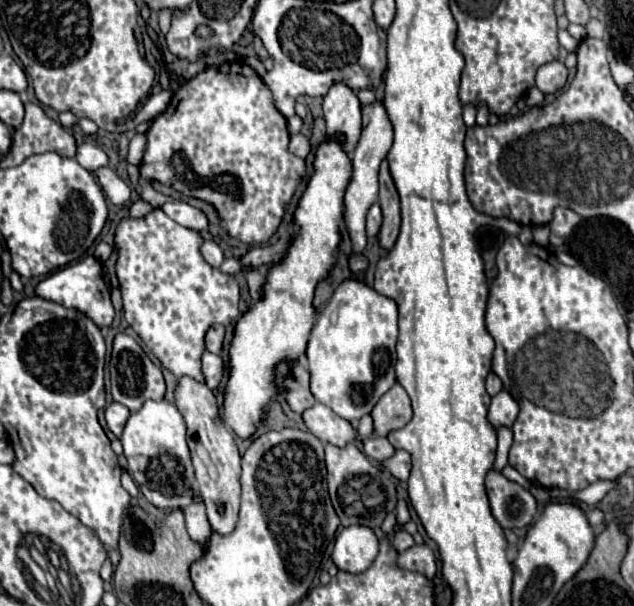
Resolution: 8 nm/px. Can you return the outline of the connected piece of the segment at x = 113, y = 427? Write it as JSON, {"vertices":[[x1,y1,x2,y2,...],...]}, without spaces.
{"vertices":[[111,403,105,407,105,421,107,421,107,427,109,431,115,435,115,437,121,437,121,431,127,423,127,419,131,415,129,409,121,403]]}

